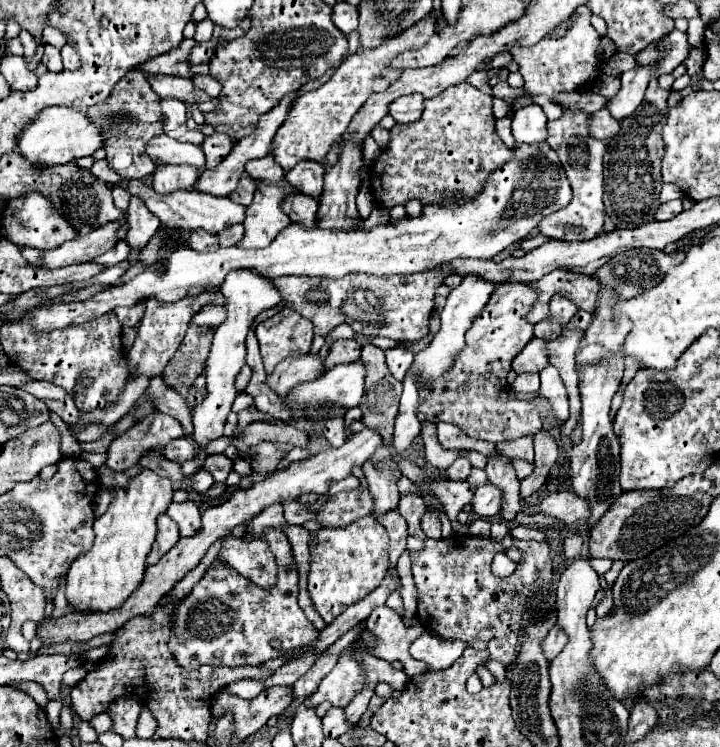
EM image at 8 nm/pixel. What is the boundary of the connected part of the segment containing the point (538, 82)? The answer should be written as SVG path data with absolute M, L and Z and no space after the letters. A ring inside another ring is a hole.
M580 6L576 16L576 22L570 26L564 38L542 38L538 44L530 48L516 48L510 50L514 62L518 64L518 72L524 78L524 90L532 96L548 96L552 100L558 92L574 92L588 82L594 82L600 74L600 60L598 60L598 44L600 36L590 24L590 10L586 6Z

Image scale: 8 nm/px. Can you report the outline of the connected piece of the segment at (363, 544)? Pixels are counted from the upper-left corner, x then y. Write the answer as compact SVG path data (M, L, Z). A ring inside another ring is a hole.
M364 516L350 526L344 528L320 528L318 530L318 542L316 546L310 546L310 572L308 572L308 592L314 602L314 608L320 616L326 616L326 622L330 624L336 616L340 616L350 604L362 600L368 596L374 588L380 586L380 582L386 576L388 570L388 532L382 524L376 522L372 516Z

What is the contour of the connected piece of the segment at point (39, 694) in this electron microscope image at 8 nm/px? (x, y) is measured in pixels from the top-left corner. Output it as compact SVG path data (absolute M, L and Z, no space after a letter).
M10 682L10 686L14 686L14 688L22 690L24 694L32 696L40 708L44 708L48 704L48 698L46 698L44 688L40 684L36 684L36 682Z

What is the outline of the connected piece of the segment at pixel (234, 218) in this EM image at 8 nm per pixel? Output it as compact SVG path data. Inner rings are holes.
M122 180L112 186L122 186L128 190L128 194L140 194L140 198L144 198L144 204L148 206L148 210L154 216L158 216L162 226L166 226L166 228L182 228L188 232L192 232L196 228L204 228L206 232L218 234L220 230L226 228L226 224L244 222L244 206L234 204L230 198L216 198L210 194L200 194L196 190L174 190L172 194L164 194L164 198L160 198L160 194L156 194L150 186L144 186L142 180Z

